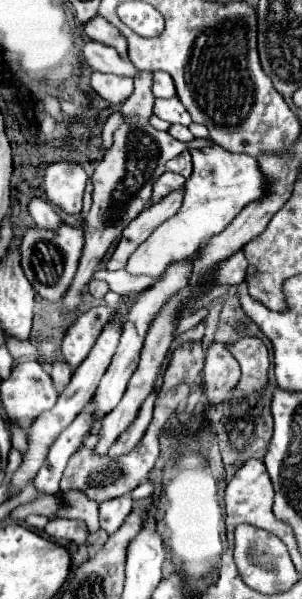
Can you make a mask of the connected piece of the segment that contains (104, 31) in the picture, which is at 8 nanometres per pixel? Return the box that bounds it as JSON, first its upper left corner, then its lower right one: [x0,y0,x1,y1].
[83,16,127,58]

